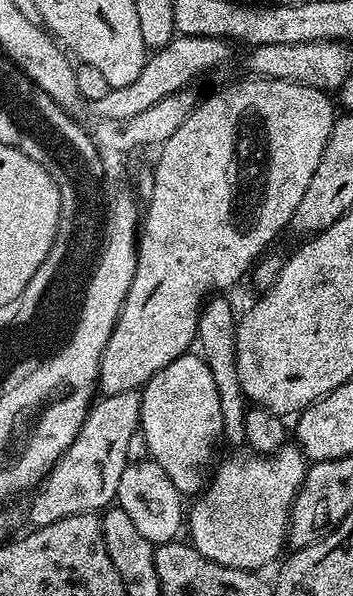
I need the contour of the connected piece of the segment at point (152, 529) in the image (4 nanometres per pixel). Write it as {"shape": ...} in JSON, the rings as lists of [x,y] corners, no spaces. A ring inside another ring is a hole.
{"shape":[[[151,458],[146,460],[131,461],[122,470],[122,479],[118,482],[115,503],[122,510],[126,510],[126,515],[134,522],[134,527],[142,533],[142,538],[146,538],[153,546],[175,541],[181,535],[182,525],[186,520],[186,504],[183,504],[182,494],[170,482],[170,474],[158,466],[158,462]]]}

